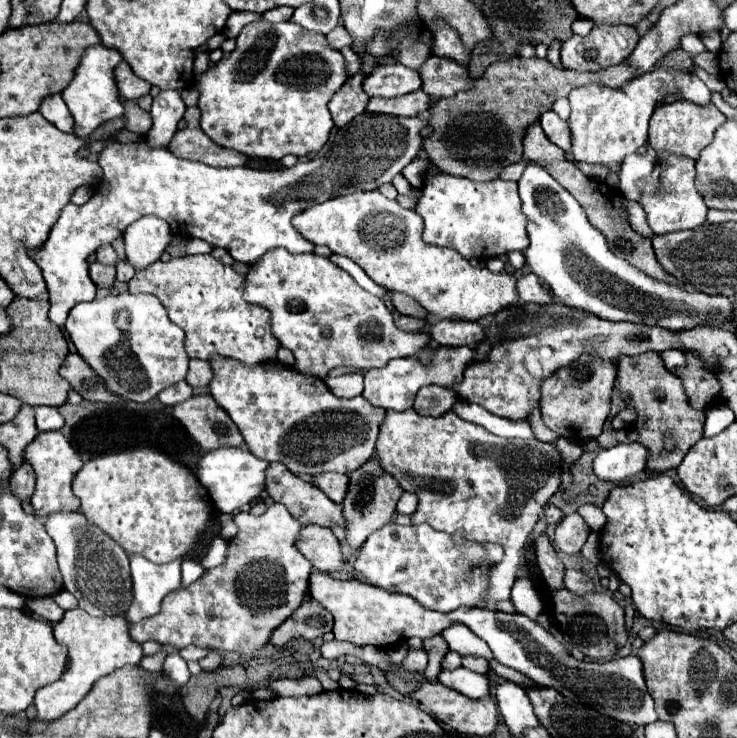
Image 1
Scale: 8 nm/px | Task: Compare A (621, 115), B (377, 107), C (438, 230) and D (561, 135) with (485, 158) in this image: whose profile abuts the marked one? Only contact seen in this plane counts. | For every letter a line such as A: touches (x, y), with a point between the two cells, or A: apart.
A: touches (599, 85)
B: touches (430, 107)
C: touches (467, 177)
D: touches (543, 113)

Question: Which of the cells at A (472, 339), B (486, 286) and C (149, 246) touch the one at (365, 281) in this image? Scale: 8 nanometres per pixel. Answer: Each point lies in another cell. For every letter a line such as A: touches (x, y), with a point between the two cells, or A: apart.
A: apart
B: touches (362, 268)
C: apart

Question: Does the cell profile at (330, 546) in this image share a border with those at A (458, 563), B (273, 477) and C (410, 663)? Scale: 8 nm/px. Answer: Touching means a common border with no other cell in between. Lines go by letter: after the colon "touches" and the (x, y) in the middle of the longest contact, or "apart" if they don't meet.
A: touches (352, 569)
B: touches (318, 525)
C: apart

